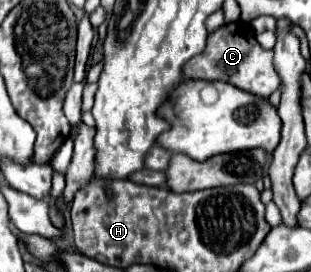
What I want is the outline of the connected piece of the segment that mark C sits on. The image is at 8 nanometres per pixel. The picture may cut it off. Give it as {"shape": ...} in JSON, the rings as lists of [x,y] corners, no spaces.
{"shape":[[[244,21],[226,23],[214,33],[210,33],[206,39],[206,49],[184,65],[184,77],[226,81],[262,99],[268,99],[280,87],[280,77],[272,65],[272,51],[266,51],[258,45],[254,29],[250,29],[250,25]]]}

